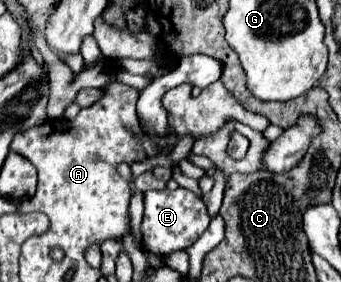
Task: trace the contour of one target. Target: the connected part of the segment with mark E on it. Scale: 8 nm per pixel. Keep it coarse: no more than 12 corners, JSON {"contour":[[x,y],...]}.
{"contour":[[145,191],[141,247],[189,249],[209,227],[203,199]]}

